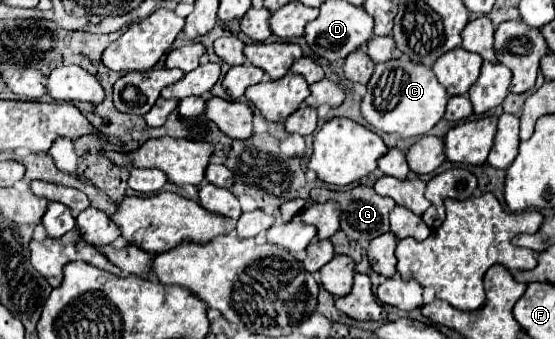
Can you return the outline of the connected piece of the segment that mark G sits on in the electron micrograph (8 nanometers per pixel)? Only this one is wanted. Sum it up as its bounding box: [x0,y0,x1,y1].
[312,185,396,241]

